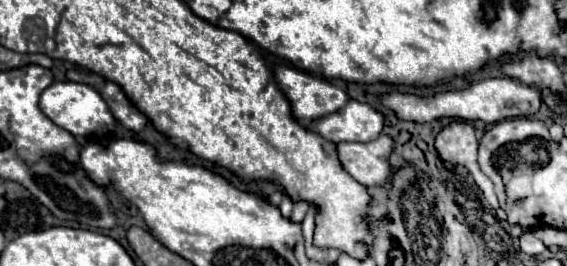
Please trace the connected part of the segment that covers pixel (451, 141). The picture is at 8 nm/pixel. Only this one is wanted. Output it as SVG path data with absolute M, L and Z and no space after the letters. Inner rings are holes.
M454 120L448 126L444 126L436 138L434 138L434 148L436 154L442 162L444 170L452 170L454 166L466 166L472 172L472 178L476 186L482 190L484 198L498 208L498 198L494 194L494 184L490 178L478 170L476 162L476 152L478 152L478 138L474 132L474 126L464 120Z

